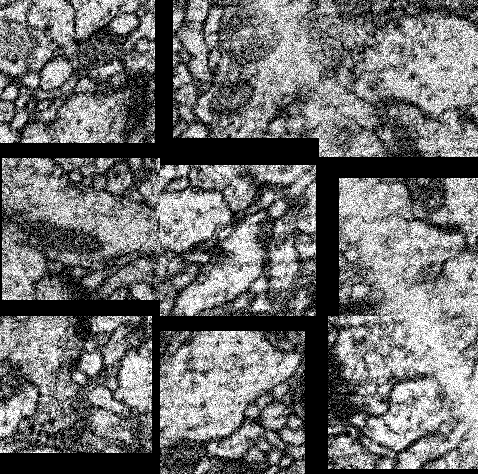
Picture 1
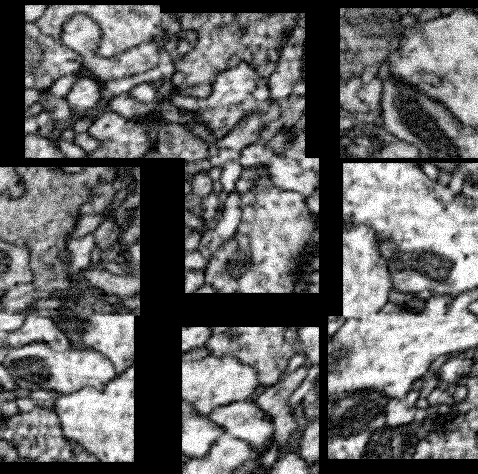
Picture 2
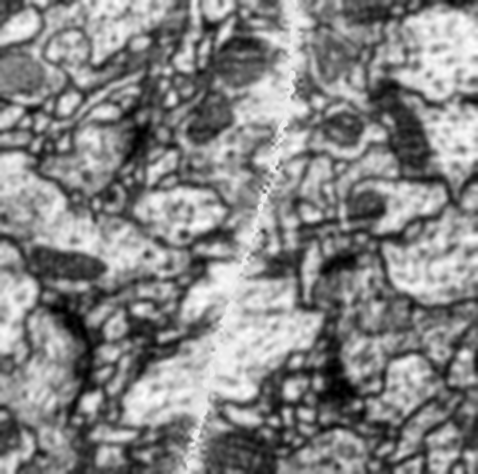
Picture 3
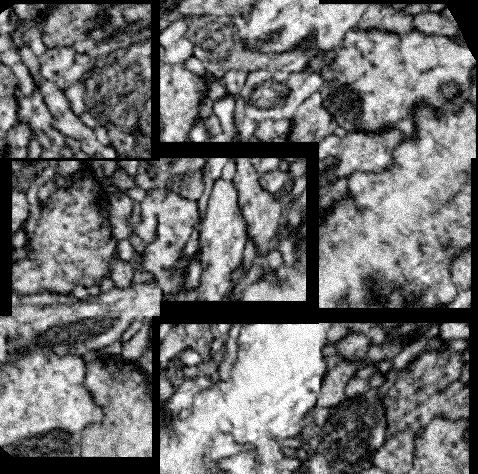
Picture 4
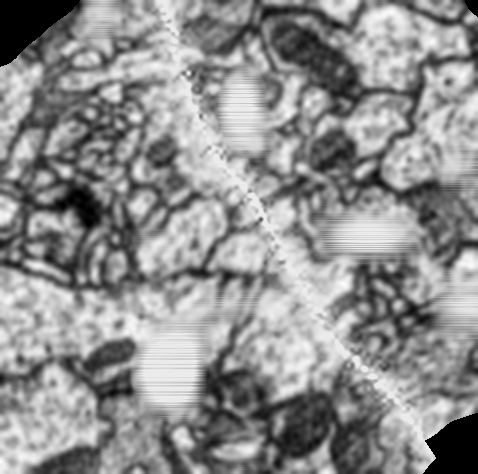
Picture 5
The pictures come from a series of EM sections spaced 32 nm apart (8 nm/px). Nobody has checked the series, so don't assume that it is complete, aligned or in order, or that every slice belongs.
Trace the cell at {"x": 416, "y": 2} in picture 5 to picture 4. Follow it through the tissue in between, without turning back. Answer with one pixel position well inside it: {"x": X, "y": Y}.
{"x": 447, "y": 22}

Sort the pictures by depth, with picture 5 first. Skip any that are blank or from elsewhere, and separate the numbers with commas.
5, 2, 3, 1, 4

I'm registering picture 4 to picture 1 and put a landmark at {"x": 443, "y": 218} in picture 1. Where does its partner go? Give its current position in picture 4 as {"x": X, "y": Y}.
{"x": 368, "y": 117}

